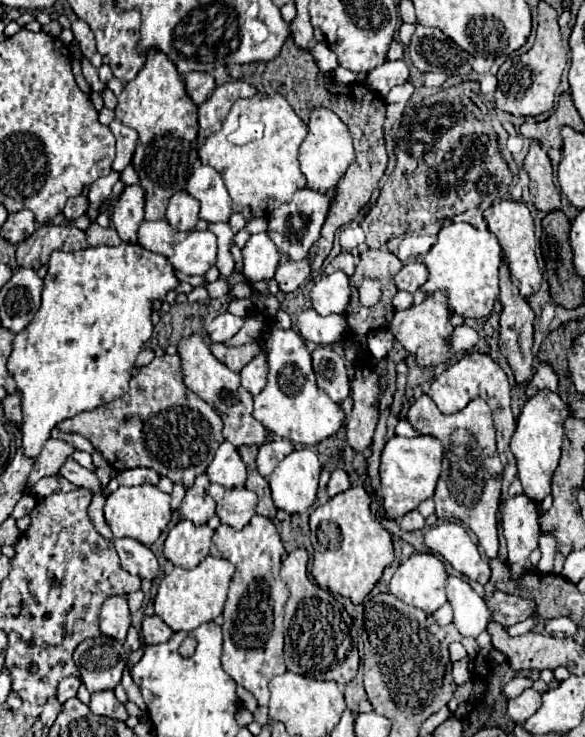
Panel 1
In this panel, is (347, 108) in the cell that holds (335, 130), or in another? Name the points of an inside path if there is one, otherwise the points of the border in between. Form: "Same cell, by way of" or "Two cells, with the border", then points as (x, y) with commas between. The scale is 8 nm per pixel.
Two cells, with the border (307, 123), (309, 122), (310, 112), (318, 106), (323, 106), (337, 114), (338, 118), (342, 120), (350, 131), (355, 158), (337, 185)

